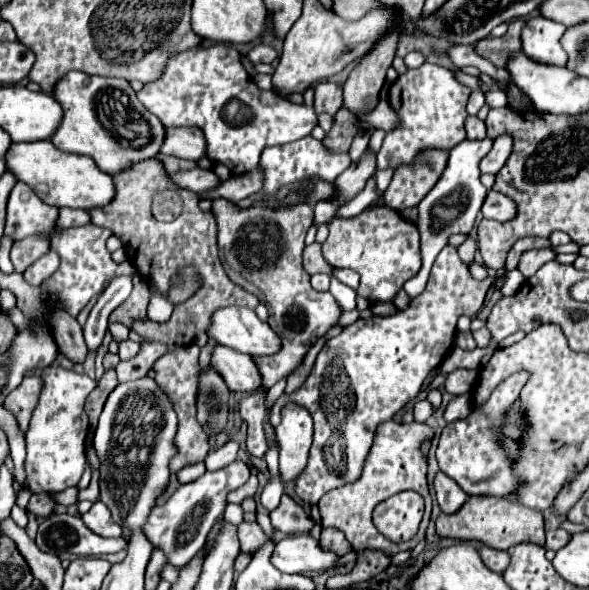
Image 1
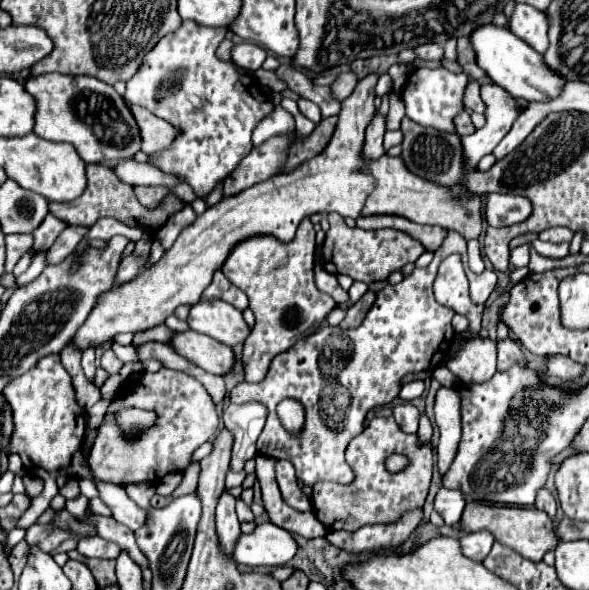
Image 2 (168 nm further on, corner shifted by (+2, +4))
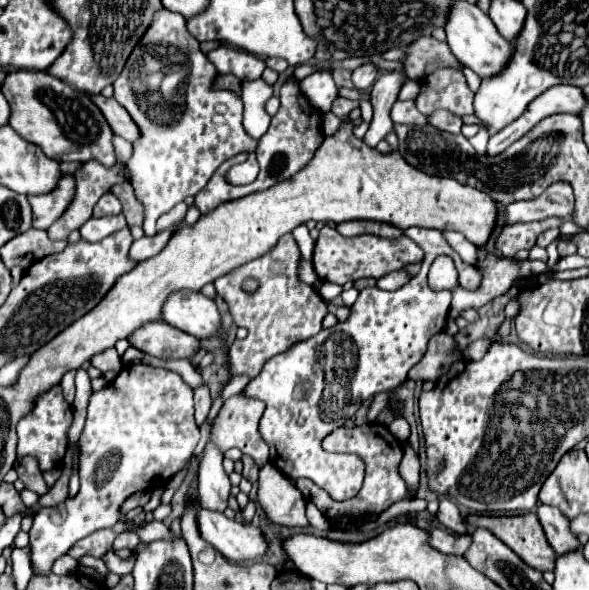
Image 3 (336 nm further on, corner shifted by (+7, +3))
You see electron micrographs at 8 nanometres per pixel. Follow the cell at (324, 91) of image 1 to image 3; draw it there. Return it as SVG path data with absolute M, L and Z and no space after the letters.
M364 64L364 66L356 68L356 70L354 70L354 76L352 76L354 86L356 86L358 90L368 90L368 88L374 84L376 74L378 74L378 66L374 66L374 64Z

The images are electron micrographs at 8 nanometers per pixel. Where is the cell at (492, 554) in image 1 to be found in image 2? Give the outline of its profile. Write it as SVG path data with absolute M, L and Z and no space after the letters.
M477 531L477 533L469 533L461 537L461 549L463 553L473 559L473 561L483 561L487 557L487 553L491 551L495 539L489 531Z

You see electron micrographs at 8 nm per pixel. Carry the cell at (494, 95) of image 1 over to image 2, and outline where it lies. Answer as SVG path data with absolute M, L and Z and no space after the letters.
M477 81L469 83L469 89L465 89L465 107L471 107L477 113L485 113L487 105L481 99L481 85Z

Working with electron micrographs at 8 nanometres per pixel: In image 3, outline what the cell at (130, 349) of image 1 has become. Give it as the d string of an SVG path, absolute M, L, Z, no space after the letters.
M206 386L194 390L194 402L196 402L196 424L202 426L206 416L208 416L208 410L210 410L210 404L212 404L212 398L210 398L210 392Z

